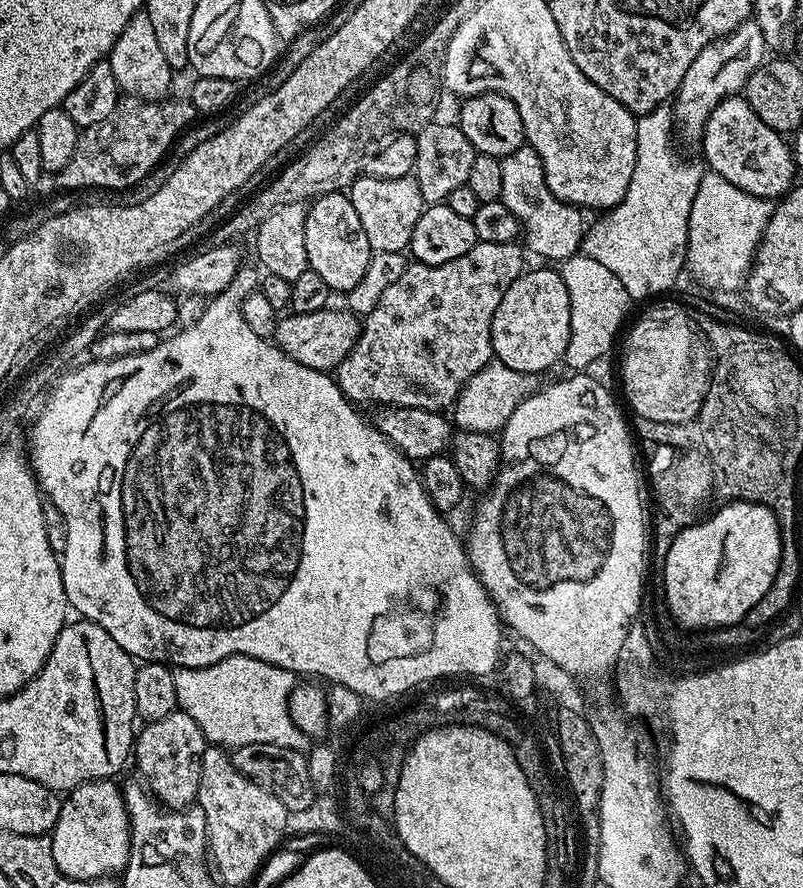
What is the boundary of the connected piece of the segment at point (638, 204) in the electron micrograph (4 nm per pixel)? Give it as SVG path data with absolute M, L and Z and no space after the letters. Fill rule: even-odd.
M668 106L655 108L653 112L648 112L645 116L639 117L636 122L636 153L634 154L634 175L630 178L630 186L626 186L626 194L622 198L622 202L618 202L616 207L605 211L601 220L596 220L588 228L588 233L584 236L584 241L581 242L579 251L585 256L594 258L594 262L599 262L600 265L606 266L606 270L610 270L610 274L614 274L614 278L618 278L618 282L622 282L622 286L626 286L626 294L633 301L644 300L647 296L658 296L660 298L663 292L668 292L676 284L676 279L680 276L680 271L683 273L686 268L688 259L688 231L690 230L690 206L694 206L694 194L698 194L698 186L702 182L706 168L699 159L683 160L676 153L677 141L674 139L674 117L673 109Z

